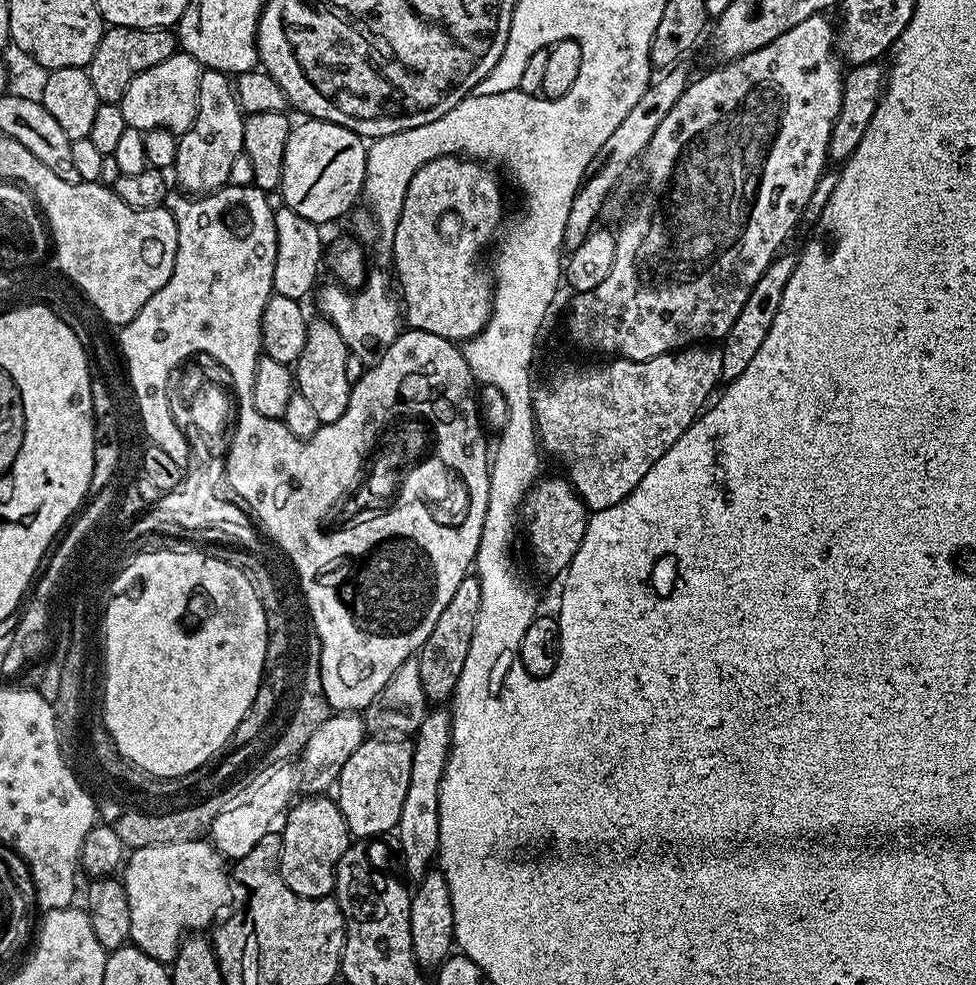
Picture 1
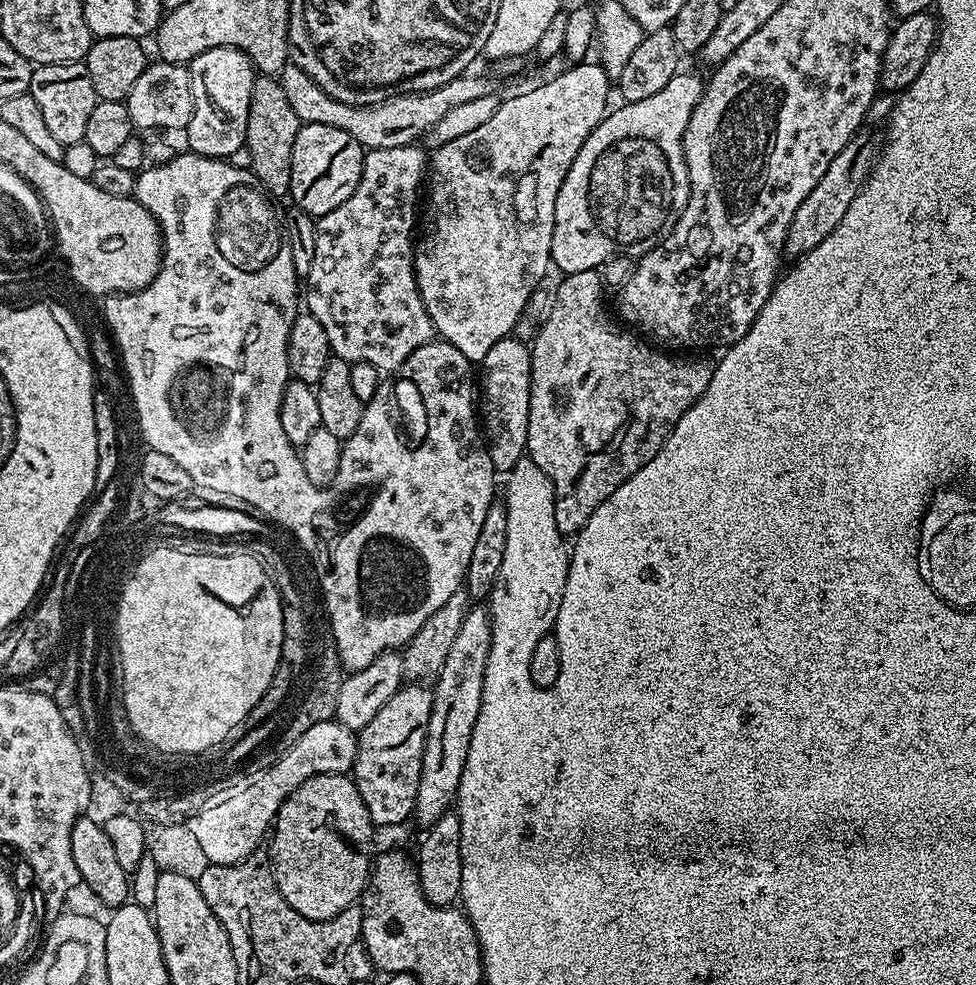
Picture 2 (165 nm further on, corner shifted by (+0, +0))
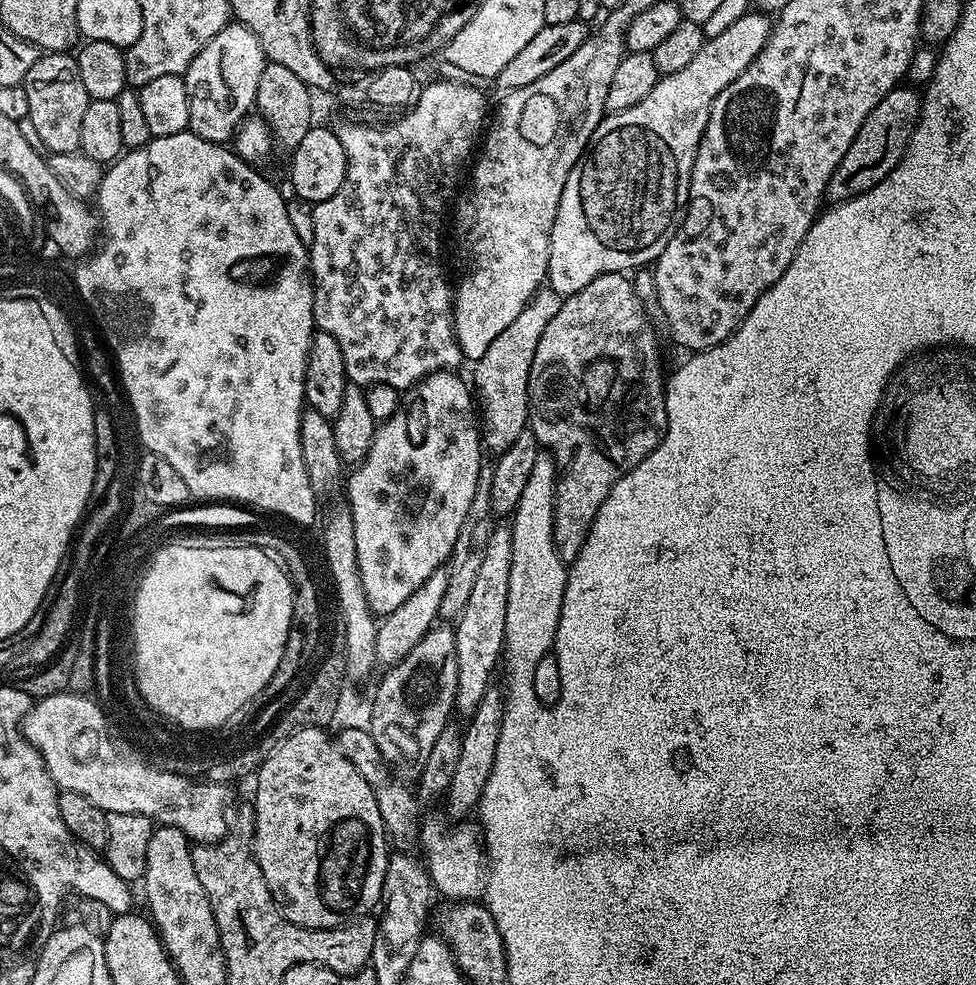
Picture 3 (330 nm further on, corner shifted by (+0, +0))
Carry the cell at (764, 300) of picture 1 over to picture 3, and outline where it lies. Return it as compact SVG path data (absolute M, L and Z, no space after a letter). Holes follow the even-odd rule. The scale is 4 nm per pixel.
M897 86L889 90L882 102L878 102L878 106L874 106L874 110L866 114L866 122L862 122L854 142L850 142L850 150L846 150L842 162L838 162L828 183L827 199L832 202L853 200L885 180L904 161L904 155L920 121L921 107L922 96L915 87Z

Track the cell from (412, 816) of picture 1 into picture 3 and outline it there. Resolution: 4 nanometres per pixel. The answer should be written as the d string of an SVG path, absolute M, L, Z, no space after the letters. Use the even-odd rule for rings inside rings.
M507 523L495 525L490 534L490 542L486 546L478 575L474 581L474 591L470 593L470 602L466 602L466 610L462 610L460 619L455 621L456 653L458 654L458 686L456 687L455 711L461 712L464 718L471 717L482 698L493 683L492 675L496 672L496 663L501 663L504 651L504 635L506 634L506 602L510 594L510 558L514 558L514 542L512 530Z

